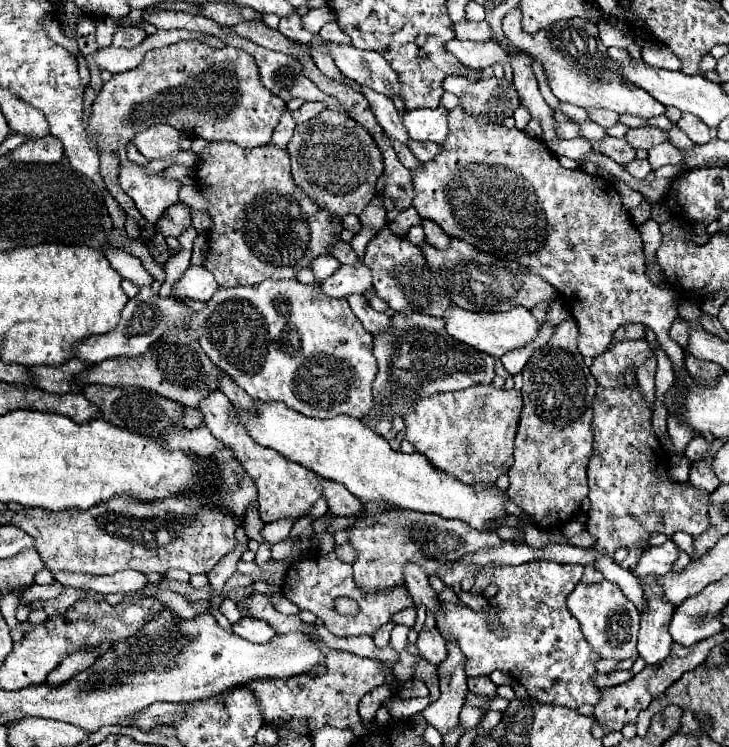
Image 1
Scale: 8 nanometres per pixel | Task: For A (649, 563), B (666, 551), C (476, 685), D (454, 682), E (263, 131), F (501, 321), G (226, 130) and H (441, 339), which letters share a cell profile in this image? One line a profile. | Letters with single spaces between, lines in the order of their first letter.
A B
C
D
E G
F
H

